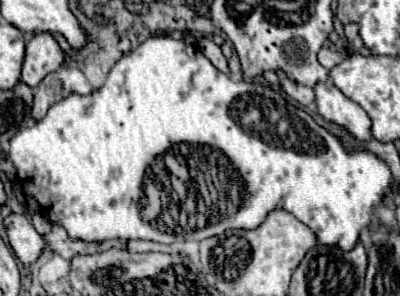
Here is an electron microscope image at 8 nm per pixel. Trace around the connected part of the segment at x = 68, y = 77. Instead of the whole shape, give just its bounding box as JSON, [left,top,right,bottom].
[32,66,92,120]

